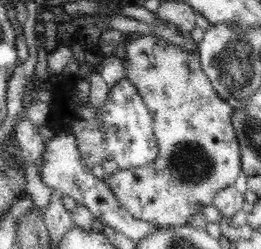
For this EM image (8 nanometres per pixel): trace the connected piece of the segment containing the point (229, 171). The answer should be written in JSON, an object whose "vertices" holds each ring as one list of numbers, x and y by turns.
{"vertices":[[134,32,124,36,123,43,126,48,126,53,121,56,126,68,124,78,138,88,138,93,150,112,158,154,146,166,118,169,115,174,106,173,103,182,112,190,122,209,135,219,162,227,188,225,191,216,202,213,204,206,212,206,220,190,234,185,242,172,240,143,233,128,234,109,214,91,202,71,198,52,186,53,153,34]]}

